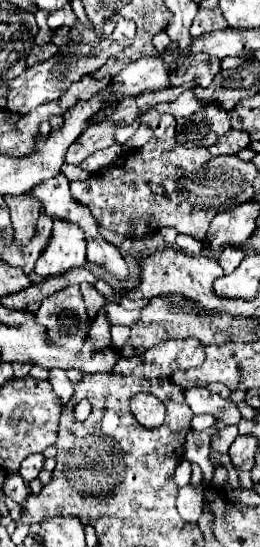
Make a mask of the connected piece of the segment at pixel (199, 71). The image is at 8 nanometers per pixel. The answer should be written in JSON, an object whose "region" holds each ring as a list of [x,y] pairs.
{"region":[[[204,53],[190,55],[186,61],[182,61],[176,67],[176,73],[172,75],[170,85],[182,85],[182,83],[196,79],[198,85],[208,87],[212,83],[212,79],[216,77],[216,73],[220,71],[220,63],[222,61],[212,55],[204,55]]]}

